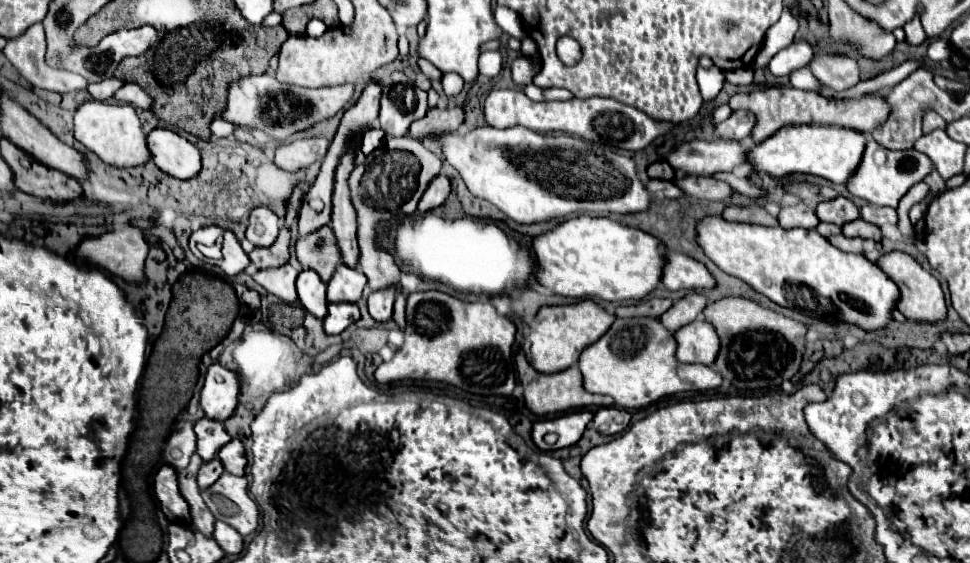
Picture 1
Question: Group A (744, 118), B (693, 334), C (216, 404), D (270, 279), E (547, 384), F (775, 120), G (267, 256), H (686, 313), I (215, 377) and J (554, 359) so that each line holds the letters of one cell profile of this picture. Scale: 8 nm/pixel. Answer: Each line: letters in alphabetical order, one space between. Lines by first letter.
A
B
C I
D
E
F
G
H
J

